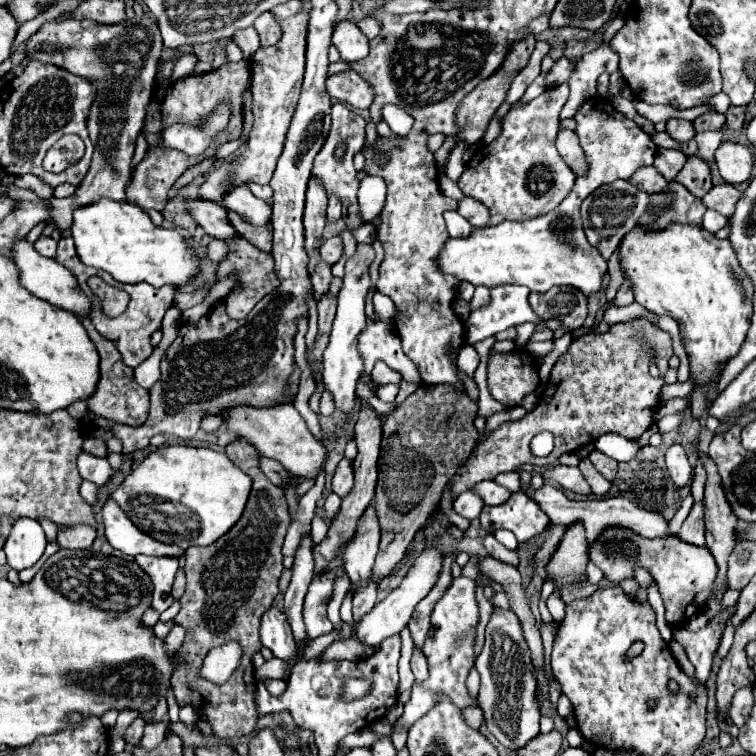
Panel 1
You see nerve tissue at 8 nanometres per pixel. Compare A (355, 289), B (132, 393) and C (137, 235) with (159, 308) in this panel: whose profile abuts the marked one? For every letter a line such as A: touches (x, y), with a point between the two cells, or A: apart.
A: apart
B: touches (113, 345)
C: touches (144, 282)

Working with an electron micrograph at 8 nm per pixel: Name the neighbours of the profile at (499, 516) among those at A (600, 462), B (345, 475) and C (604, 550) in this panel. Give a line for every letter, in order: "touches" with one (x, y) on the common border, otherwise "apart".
A: apart
B: apart
C: apart

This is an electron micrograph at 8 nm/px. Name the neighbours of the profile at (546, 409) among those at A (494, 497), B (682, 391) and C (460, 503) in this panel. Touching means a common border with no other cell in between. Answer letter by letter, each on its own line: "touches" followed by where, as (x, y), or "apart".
A: touches (480, 481)
B: touches (660, 392)
C: touches (462, 493)

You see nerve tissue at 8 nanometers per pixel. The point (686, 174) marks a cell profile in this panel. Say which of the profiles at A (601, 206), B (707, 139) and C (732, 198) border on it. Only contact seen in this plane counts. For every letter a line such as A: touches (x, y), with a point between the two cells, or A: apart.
A: apart
B: touches (705, 161)
C: touches (707, 193)

